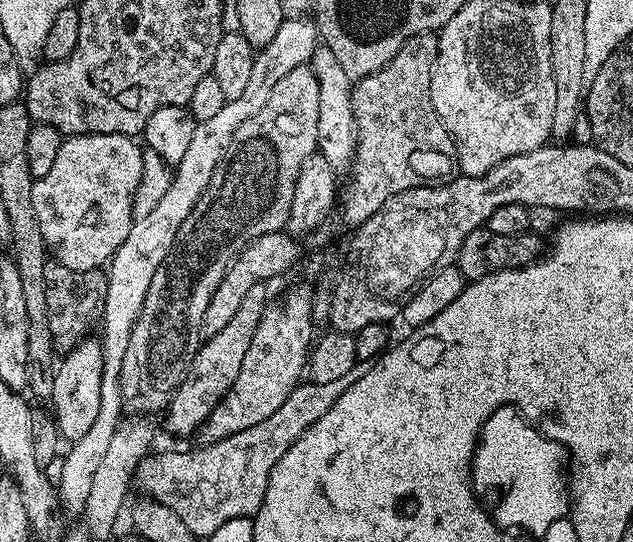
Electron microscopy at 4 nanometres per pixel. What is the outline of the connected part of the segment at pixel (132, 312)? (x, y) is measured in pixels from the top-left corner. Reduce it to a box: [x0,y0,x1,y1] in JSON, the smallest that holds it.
[55,16,319,517]

